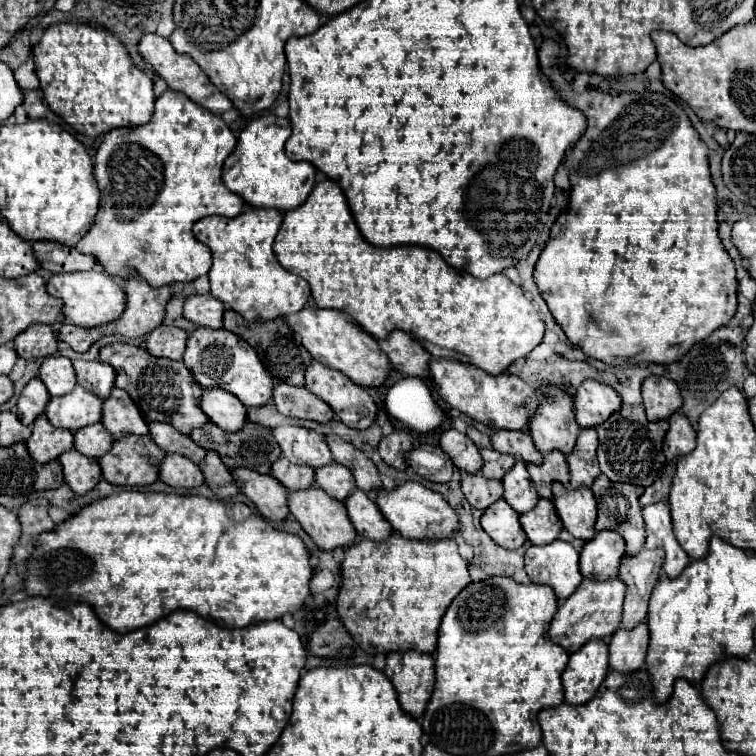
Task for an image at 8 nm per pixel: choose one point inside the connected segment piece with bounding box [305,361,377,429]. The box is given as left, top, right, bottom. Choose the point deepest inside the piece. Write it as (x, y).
(353, 406)

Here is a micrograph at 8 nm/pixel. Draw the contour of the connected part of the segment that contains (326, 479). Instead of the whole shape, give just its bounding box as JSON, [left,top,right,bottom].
[315,463,357,501]

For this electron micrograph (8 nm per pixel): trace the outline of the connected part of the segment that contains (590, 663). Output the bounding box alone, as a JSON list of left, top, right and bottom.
[563,639,609,705]

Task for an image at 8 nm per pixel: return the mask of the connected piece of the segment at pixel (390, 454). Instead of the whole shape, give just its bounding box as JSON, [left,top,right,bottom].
[379,431,413,471]

